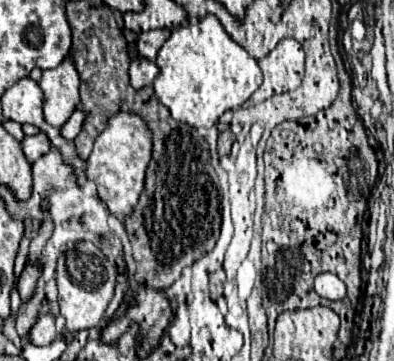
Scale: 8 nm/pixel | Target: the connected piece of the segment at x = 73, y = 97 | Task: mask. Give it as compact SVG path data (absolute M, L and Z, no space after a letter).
M64 59L58 67L42 71L40 89L44 91L44 117L50 125L62 127L76 109L80 95L80 77L74 61Z

